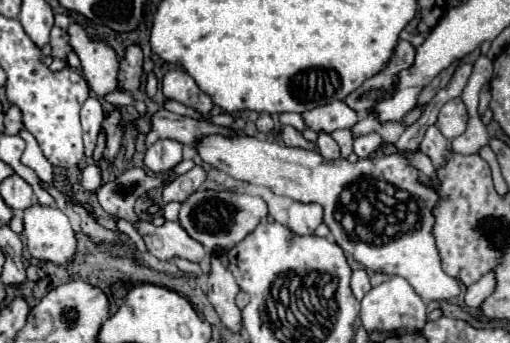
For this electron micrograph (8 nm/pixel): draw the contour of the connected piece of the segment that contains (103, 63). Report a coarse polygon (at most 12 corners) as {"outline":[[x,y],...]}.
{"outline":[[76,23],[70,45],[98,97],[118,89],[118,57]]}

